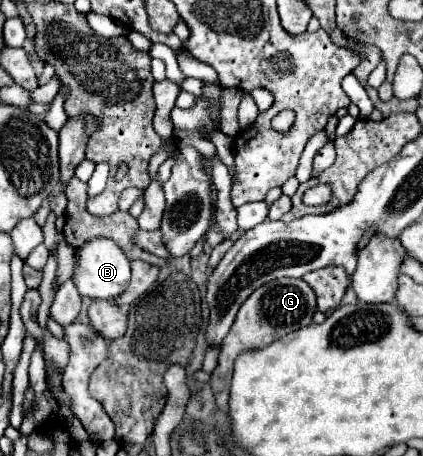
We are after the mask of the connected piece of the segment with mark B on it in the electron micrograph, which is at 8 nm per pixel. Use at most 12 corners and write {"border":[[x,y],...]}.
{"border":[[109,238],[77,252],[81,296],[113,300],[125,290],[129,260]]}

